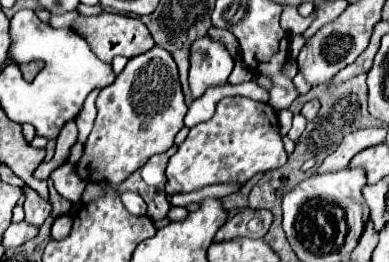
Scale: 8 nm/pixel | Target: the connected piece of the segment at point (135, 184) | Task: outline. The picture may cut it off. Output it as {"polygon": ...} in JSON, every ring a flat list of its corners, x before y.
{"polygon":[[172,145,168,151,150,157,150,161,144,167,140,167,138,171,134,171,124,183,114,185,114,189,118,193,136,191,138,195,142,195,142,199,148,205,146,215,152,217,154,221,164,219,168,215,168,211,170,211,168,195,164,191,164,185,166,185,164,171,166,171,168,159,176,153,176,149,178,149,178,145]]}

